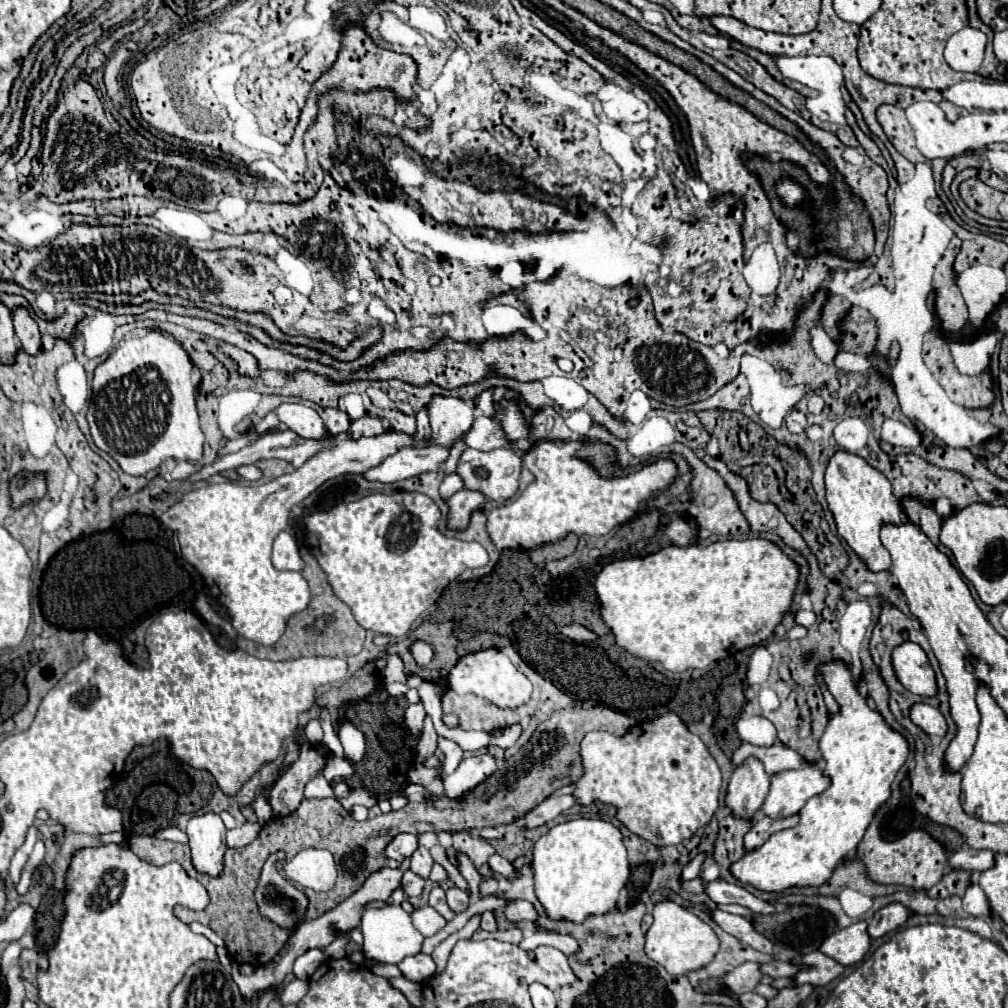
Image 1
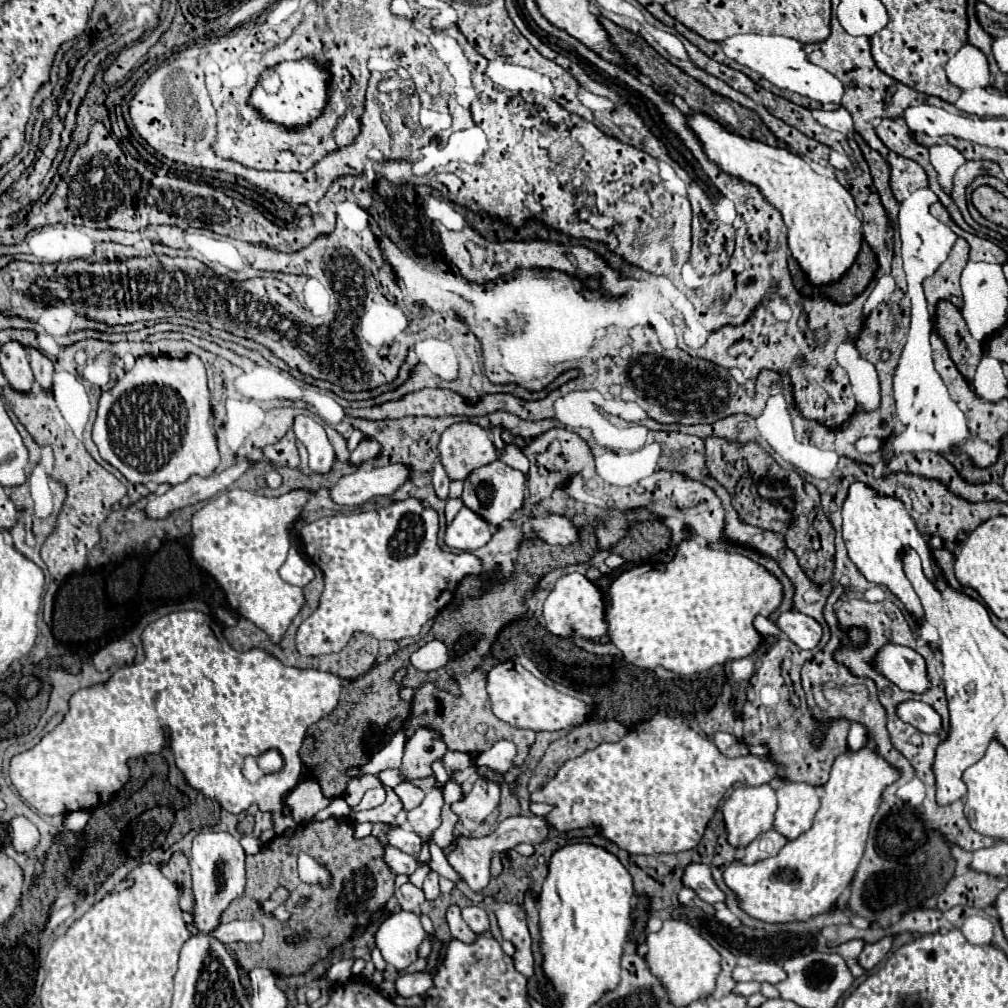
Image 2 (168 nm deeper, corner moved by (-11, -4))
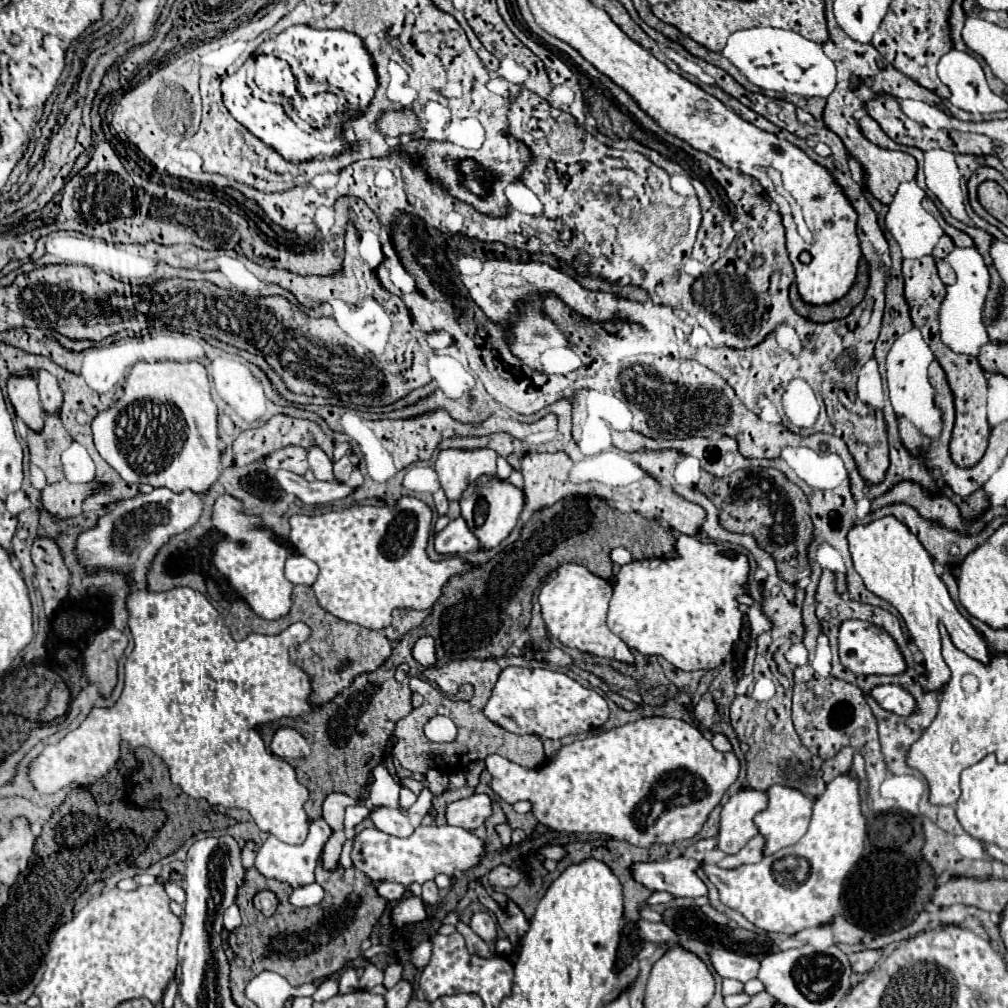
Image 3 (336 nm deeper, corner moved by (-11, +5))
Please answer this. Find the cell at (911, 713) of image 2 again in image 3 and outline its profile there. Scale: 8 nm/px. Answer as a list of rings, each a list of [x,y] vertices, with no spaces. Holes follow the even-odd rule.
[[[882,684],[882,686],[874,686],[874,690],[870,690],[870,696],[888,712],[894,712],[898,716],[908,716],[912,712],[916,712],[916,702],[914,698],[906,692],[906,688],[898,686],[898,684]]]

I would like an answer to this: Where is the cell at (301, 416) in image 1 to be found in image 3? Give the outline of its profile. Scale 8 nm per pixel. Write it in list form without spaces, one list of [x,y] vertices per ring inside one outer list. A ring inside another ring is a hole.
[[[312,446],[308,450],[308,462],[310,462],[310,470],[314,472],[316,480],[322,480],[322,482],[332,482],[334,480],[332,460],[318,446]]]

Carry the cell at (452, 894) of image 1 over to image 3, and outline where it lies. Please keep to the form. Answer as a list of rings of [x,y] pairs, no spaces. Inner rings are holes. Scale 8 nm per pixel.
[[[476,912],[472,916],[472,922],[470,922],[470,928],[484,940],[484,942],[494,942],[496,936],[498,936],[498,930],[496,930],[496,922],[490,914],[486,912]]]

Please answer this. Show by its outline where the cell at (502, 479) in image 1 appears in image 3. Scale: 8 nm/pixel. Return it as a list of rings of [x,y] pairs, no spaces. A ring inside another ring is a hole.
[[[484,476],[476,484],[468,486],[460,500],[462,518],[466,520],[470,530],[474,530],[474,536],[478,538],[482,550],[490,550],[490,548],[498,546],[504,538],[510,536],[512,528],[518,522],[522,506],[524,506],[524,492],[518,490],[516,486],[512,486],[510,482],[500,482],[494,476],[492,478]]]

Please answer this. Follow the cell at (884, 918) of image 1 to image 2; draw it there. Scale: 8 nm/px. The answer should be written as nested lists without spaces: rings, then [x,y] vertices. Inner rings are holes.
[[[882,937],[880,941],[876,941],[876,943],[872,943],[872,945],[866,945],[864,949],[862,949],[862,953],[860,953],[860,965],[864,967],[864,969],[872,969],[874,965],[878,965],[884,957],[886,957],[886,953],[890,951],[890,945],[892,945],[892,939],[894,937]]]

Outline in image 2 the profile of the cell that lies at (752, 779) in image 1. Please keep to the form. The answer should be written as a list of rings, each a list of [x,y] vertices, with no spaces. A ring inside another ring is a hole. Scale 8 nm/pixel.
[[[768,783],[760,787],[734,789],[722,807],[728,841],[734,847],[746,847],[760,833],[772,829],[776,813],[776,789]]]

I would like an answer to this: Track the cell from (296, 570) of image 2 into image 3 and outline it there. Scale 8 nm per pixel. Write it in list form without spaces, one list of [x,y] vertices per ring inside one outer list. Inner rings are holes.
[[[290,554],[286,560],[286,578],[292,584],[300,584],[300,586],[312,586],[316,582],[318,576],[318,566],[300,556],[300,554]]]

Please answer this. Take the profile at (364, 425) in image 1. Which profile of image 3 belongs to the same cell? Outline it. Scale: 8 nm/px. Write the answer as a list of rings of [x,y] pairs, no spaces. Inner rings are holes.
[[[344,456],[342,460],[334,462],[334,480],[336,480],[336,482],[348,482],[352,470],[354,470],[352,456]]]

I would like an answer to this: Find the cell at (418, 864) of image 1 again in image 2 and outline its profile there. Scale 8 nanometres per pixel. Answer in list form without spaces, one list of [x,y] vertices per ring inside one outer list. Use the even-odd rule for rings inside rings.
[[[430,871],[428,877],[424,879],[424,893],[426,893],[426,899],[436,899],[440,895],[440,889],[438,889],[438,873],[436,871]]]

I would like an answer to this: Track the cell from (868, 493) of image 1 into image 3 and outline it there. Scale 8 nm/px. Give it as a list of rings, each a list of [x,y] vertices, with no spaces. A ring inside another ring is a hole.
[[[882,518],[868,526],[854,526],[848,534],[848,542],[854,568],[862,576],[866,588],[882,600],[890,602],[900,612],[912,642],[922,652],[926,666],[926,684],[922,686],[922,690],[942,692],[944,686],[950,682],[950,670],[942,658],[942,636],[938,630],[940,624],[944,624],[950,640],[958,650],[978,662],[988,662],[986,640],[958,612],[944,582],[934,572],[930,554],[902,522],[898,522],[896,518]]]

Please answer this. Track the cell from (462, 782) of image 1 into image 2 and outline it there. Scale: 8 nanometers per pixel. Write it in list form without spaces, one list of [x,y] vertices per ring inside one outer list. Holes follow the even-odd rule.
[[[480,775],[472,791],[462,801],[456,801],[452,805],[452,811],[456,815],[466,815],[472,821],[482,823],[498,807],[498,803],[500,803],[500,783]]]

